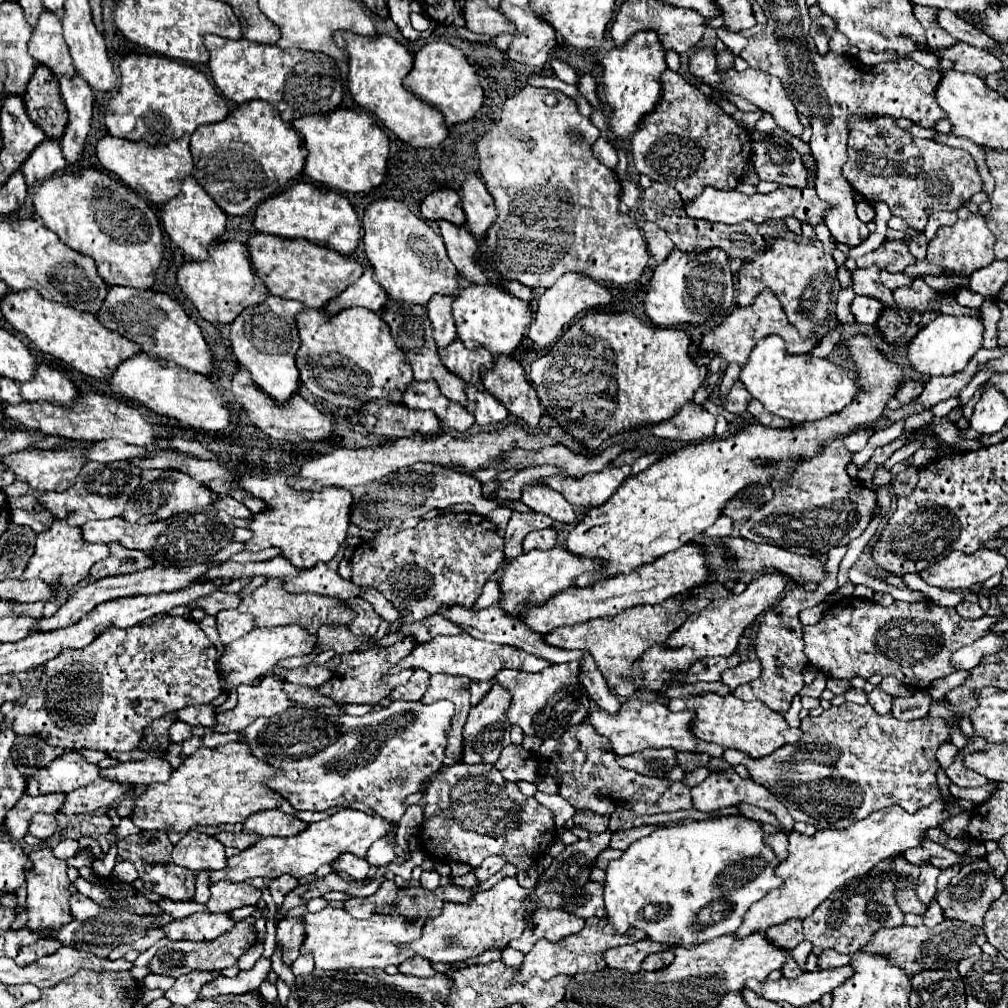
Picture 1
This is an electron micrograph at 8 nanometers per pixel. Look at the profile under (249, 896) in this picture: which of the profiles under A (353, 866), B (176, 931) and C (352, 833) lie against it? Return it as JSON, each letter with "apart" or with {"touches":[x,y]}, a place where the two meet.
{"A":"apart","B":{"touches":[218,912]},"C":{"touches":[228,881]}}

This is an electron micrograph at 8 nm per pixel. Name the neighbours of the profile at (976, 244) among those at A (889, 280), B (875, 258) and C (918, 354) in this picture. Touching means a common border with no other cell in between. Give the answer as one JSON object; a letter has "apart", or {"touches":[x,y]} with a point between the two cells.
{"A":{"touches":[909,275]},"B":{"touches":[908,266]},"C":"apart"}

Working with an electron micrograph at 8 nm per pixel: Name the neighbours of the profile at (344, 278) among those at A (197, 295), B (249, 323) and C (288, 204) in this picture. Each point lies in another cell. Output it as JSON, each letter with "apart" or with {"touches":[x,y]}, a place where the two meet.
{"A":{"touches":[255,271]},"B":{"touches":[290,299]},"C":{"touches":[307,240]}}

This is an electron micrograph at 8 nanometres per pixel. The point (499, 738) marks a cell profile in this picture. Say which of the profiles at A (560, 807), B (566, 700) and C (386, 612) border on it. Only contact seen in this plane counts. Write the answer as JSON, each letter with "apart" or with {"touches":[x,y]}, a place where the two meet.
{"A":"apart","B":{"touches":[510,700]},"C":"apart"}

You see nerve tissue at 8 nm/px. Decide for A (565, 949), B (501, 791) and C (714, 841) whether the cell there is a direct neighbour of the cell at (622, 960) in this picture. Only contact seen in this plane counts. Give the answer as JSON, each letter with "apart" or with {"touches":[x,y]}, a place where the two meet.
{"A":{"touches":[615,946]},"B":"apart","C":{"touches":[656,941]}}

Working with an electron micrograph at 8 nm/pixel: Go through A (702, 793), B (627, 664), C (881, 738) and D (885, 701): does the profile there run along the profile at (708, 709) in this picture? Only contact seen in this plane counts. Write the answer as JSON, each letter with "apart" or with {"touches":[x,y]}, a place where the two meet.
{"A":"apart","B":"apart","C":{"touches":[750,756]},"D":"apart"}

